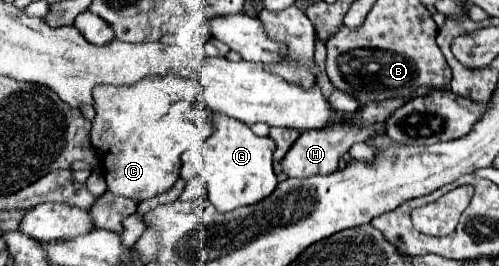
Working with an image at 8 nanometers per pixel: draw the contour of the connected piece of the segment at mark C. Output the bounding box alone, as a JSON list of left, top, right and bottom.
[90,75,212,201]

